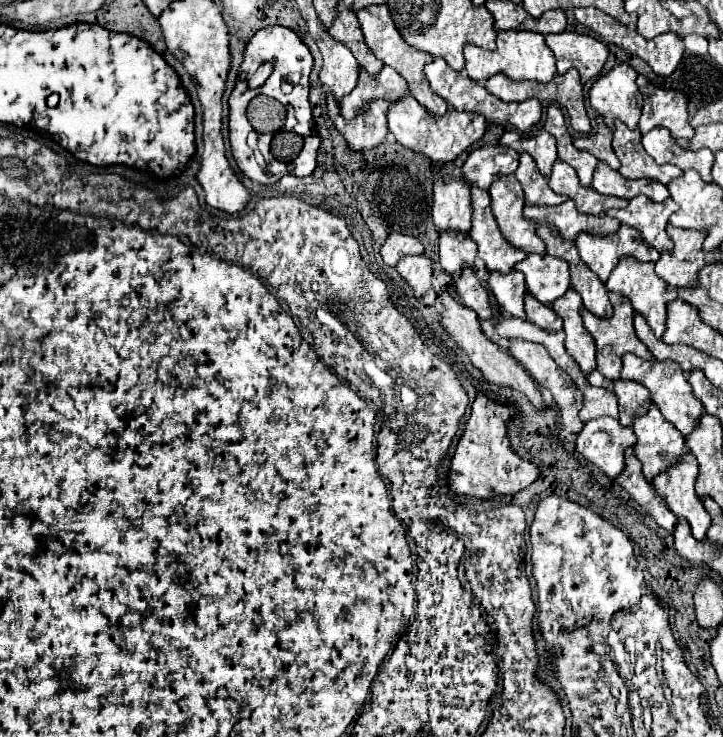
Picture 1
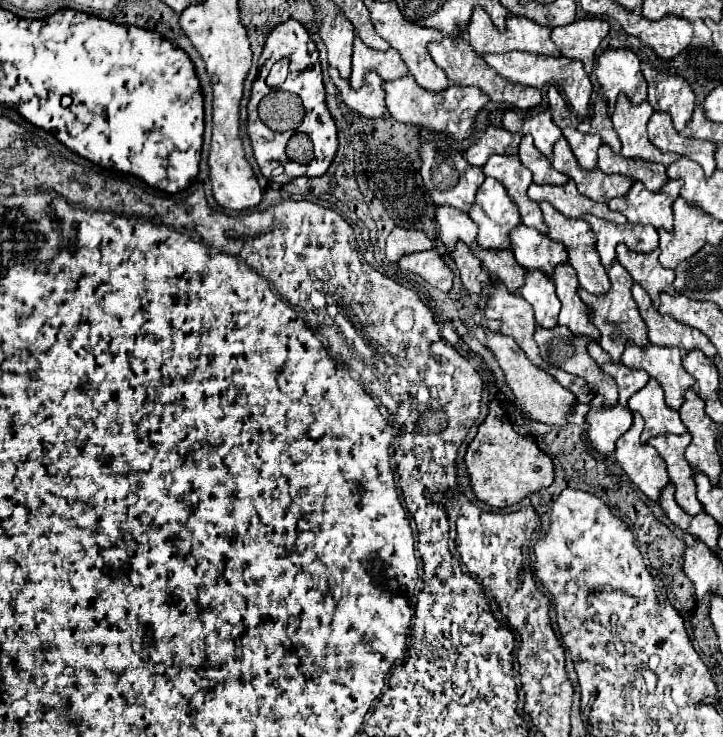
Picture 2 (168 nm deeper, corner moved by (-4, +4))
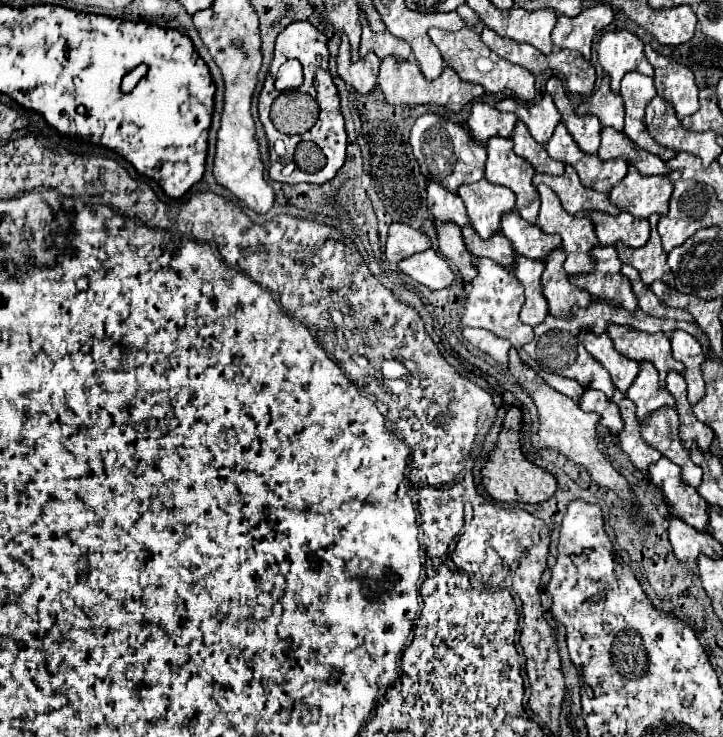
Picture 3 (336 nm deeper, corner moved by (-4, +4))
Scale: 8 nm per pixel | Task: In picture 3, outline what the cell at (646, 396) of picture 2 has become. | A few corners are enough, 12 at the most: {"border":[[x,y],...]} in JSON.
{"border":[[639,362],[639,374],[627,396],[637,406],[637,420],[675,406],[659,386],[657,370]]}

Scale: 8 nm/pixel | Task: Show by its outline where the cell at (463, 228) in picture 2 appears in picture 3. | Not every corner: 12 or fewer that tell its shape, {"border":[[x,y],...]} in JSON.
{"border":[[437,182],[427,204],[437,222],[467,226],[465,204]]}

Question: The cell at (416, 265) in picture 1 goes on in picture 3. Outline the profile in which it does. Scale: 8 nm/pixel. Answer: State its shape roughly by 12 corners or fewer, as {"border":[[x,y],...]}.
{"border":[[425,250],[399,262],[399,268],[429,290],[455,280],[445,258]]}

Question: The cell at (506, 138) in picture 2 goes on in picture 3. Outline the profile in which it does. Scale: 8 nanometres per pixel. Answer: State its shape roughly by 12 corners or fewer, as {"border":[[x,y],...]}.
{"border":[[475,102],[467,120],[485,146],[491,136],[511,138],[517,114]]}

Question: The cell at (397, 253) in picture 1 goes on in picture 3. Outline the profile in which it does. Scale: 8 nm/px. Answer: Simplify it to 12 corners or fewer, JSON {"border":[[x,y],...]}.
{"border":[[391,224],[385,248],[389,262],[399,262],[431,248],[423,232]]}

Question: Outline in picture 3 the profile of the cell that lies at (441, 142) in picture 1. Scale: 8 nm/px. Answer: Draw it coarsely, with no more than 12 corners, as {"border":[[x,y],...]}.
{"border":[[383,58],[379,86],[387,102],[437,104],[459,112],[481,86],[451,68],[425,80],[415,60]]}

